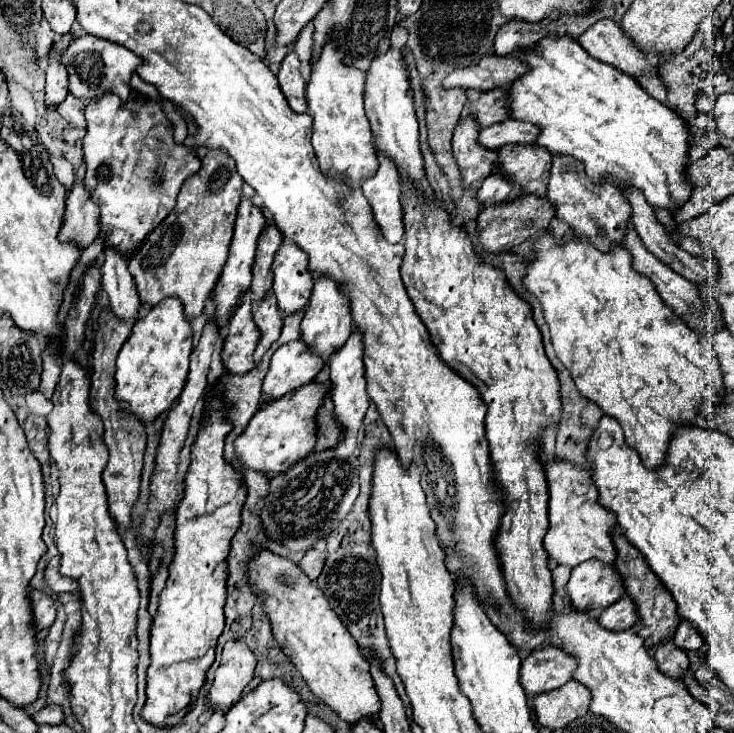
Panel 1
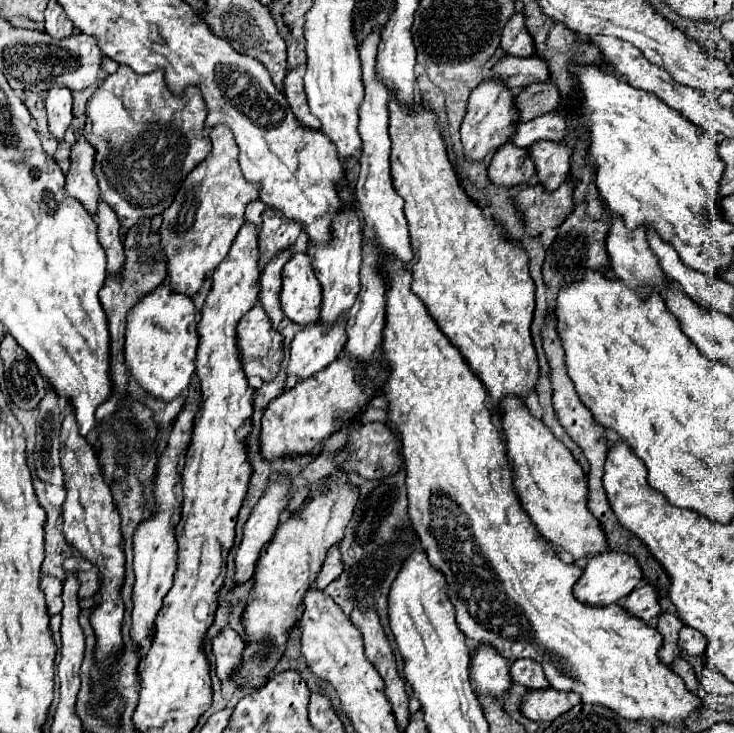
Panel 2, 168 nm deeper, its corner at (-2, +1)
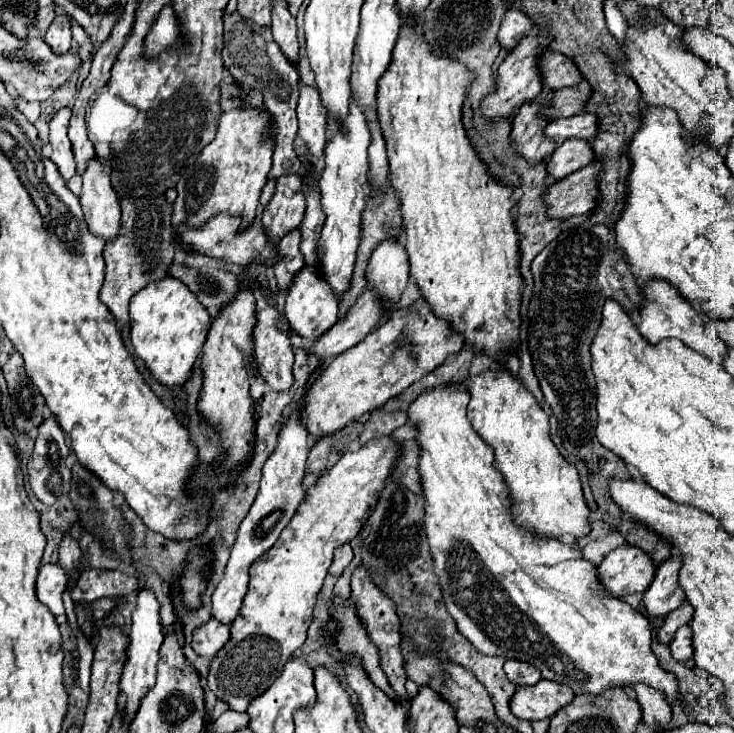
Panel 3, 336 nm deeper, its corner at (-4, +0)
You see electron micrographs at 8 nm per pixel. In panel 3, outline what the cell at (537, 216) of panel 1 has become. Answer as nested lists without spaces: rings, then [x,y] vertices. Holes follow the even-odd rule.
[[[592,161],[584,169],[554,183],[544,199],[548,203],[548,217],[570,219],[592,213],[598,203],[598,169],[602,165]]]

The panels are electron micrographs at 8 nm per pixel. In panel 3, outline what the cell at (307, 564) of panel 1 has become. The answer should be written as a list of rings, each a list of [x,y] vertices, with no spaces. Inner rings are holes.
[[[346,543],[346,545],[342,545],[342,547],[338,547],[336,551],[334,551],[334,563],[332,563],[332,567],[330,567],[330,573],[334,575],[334,577],[340,577],[342,575],[342,571],[350,565],[350,561],[352,561],[352,547]]]

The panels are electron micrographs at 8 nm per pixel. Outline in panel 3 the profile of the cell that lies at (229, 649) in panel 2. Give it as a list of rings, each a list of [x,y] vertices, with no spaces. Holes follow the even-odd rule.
[[[210,619],[202,627],[194,629],[194,633],[192,633],[192,649],[198,655],[206,657],[206,659],[214,659],[218,649],[222,649],[228,639],[230,639],[230,627],[220,623],[220,621]]]

